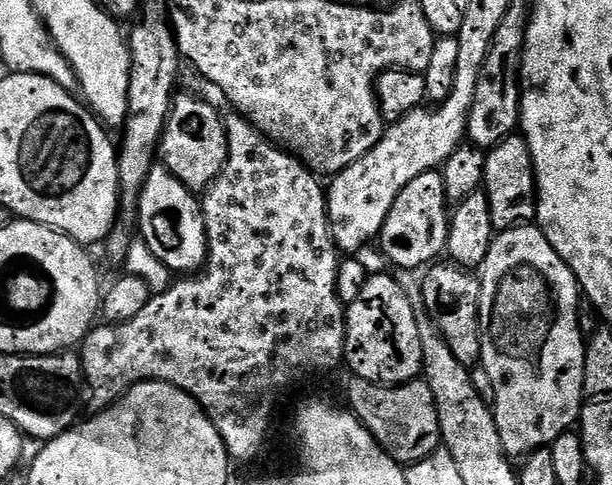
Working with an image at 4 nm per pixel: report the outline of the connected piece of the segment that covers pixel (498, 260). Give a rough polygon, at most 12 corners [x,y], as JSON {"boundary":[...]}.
{"boundary":[[536,224],[481,278],[481,364],[505,452],[578,424],[577,277]]}

